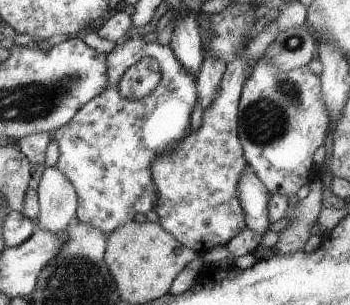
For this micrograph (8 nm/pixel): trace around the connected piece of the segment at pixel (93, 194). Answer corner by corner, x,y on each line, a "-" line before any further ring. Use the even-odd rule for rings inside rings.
131,36
116,43
117,47
107,55
106,88
80,107
74,116
59,129
52,132
52,139
58,144
60,153
54,165
73,186
77,196
75,219
98,229
104,235
116,227
131,221
137,213
145,214
154,209
157,192
151,177
151,162
154,162
165,152
175,149
175,146
188,134
189,116
192,109
194,78
176,60
168,46
145,45
142,37
135,39
-
140,59
155,59
159,68
160,80
155,89
145,97
130,101
119,93
118,81
134,63

